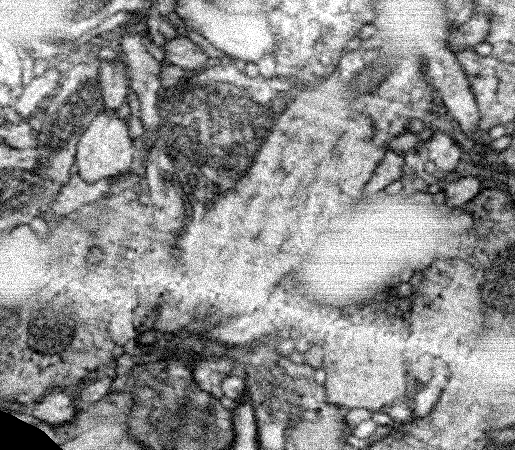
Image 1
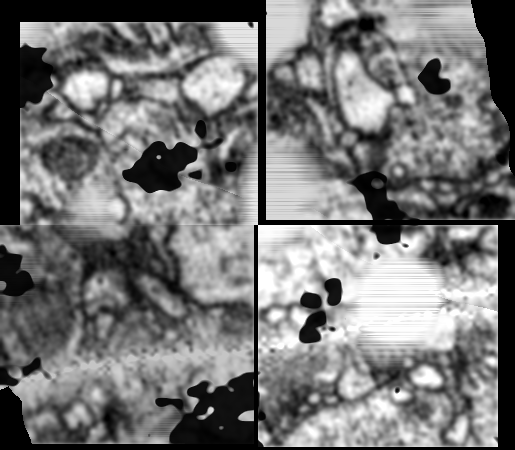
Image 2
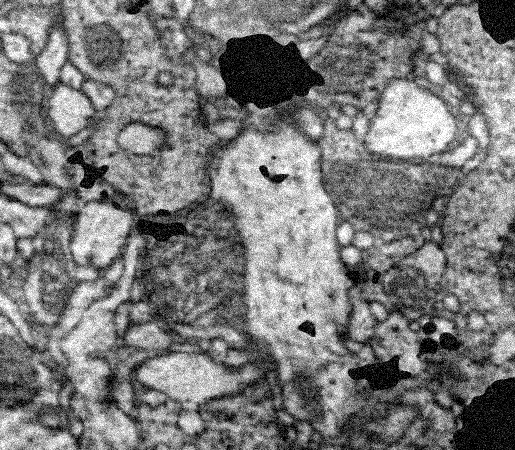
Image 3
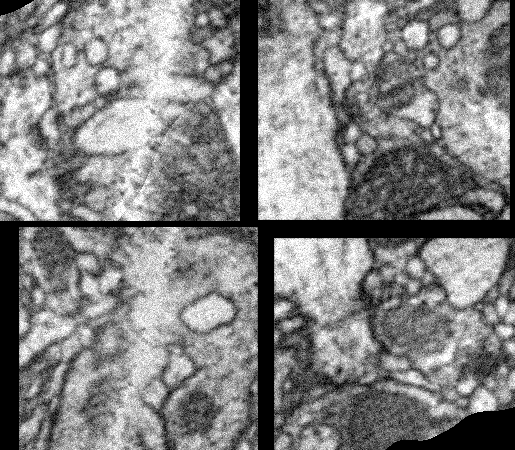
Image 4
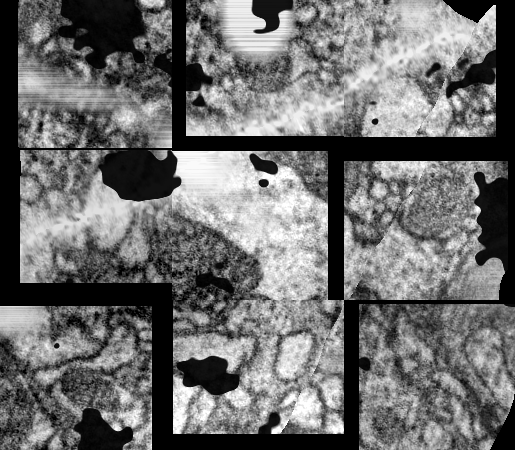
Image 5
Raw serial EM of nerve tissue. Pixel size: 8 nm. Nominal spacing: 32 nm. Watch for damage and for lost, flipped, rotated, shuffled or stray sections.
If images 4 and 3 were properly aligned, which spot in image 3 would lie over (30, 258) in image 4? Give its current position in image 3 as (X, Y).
(34, 291)

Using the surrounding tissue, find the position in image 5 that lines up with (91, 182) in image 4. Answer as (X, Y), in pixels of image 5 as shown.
(136, 273)

